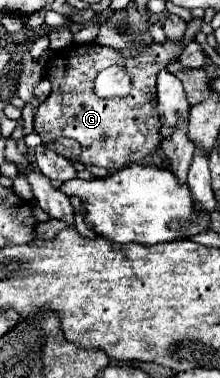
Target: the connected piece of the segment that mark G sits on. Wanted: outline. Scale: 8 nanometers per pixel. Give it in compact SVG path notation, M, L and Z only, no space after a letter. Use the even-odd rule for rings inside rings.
M187 29L181 41L165 41L153 43L143 53L131 53L125 57L119 49L101 47L97 43L89 45L71 45L69 49L57 51L45 73L53 83L53 89L45 103L39 105L35 117L37 133L47 141L57 137L71 137L81 143L81 163L105 167L109 171L125 169L133 163L141 163L147 155L161 149L161 121L155 113L155 77L165 65L179 57L185 45L195 39L199 31ZM109 65L125 65L131 71L131 95L127 97L111 97L99 99L93 93L93 79L103 67Z

